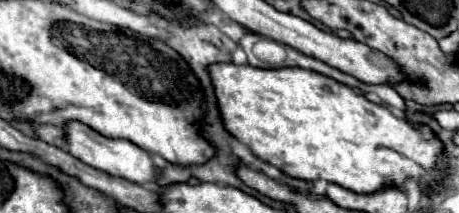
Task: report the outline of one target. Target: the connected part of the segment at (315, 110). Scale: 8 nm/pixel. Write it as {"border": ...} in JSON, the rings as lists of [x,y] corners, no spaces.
{"border":[[[231,62],[211,64],[209,76],[225,130],[245,144],[257,158],[279,168],[291,178],[323,178],[353,192],[369,194],[385,184],[401,186],[405,176],[413,176],[419,184],[429,184],[429,180],[439,174],[437,158],[443,144],[427,126],[413,126],[407,120],[395,118],[387,106],[375,104],[327,76],[303,68],[263,70],[249,64]]]}

